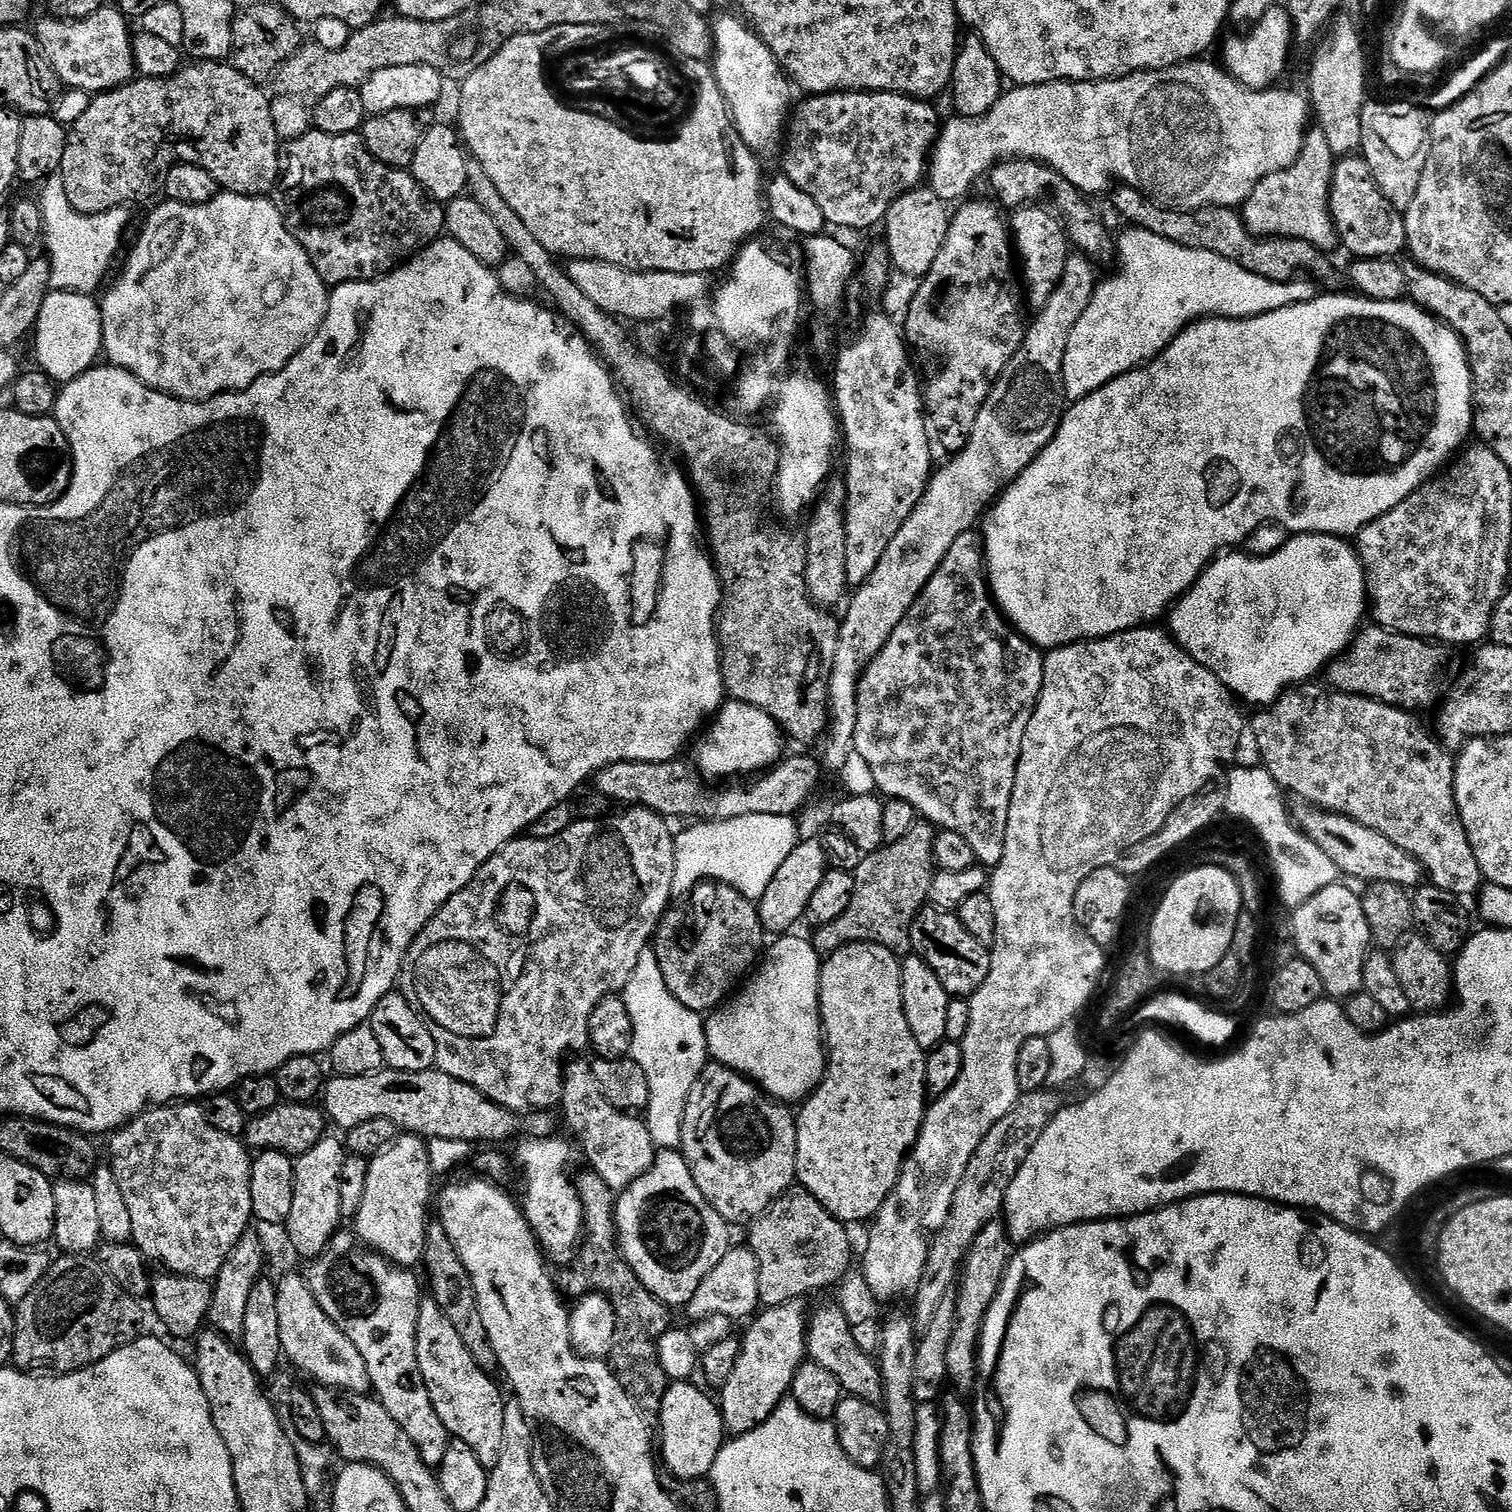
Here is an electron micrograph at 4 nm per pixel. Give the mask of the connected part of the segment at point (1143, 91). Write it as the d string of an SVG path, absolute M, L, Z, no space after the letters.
M1197 58L1182 64L1172 64L1169 68L1149 68L1147 72L1134 72L1131 76L1115 76L1112 80L1055 80L1049 84L1021 84L1009 87L986 114L981 116L956 114L953 115L953 120L945 119L943 121L935 147L930 155L930 186L944 201L953 202L952 200L956 200L955 202L960 202L971 193L968 191L979 182L980 176L987 177L1001 160L1025 158L1049 164L1050 167L1064 175L1075 188L1080 189L1085 194L1104 191L1107 193L1113 187L1112 180L1120 180L1116 182L1137 188L1140 192L1153 196L1155 200L1159 200L1160 203L1169 205L1176 210L1213 206L1236 208L1250 198L1254 186L1258 186L1258 182L1262 182L1262 178L1266 178L1283 168L1289 168L1298 158L1298 154L1302 154L1304 137L1310 131L1310 123L1308 124L1310 100L1305 93L1303 96L1300 92L1291 92L1288 88L1280 88L1281 86L1248 87L1243 81L1236 80L1227 68L1219 63L1216 64L1211 64L1208 58Z

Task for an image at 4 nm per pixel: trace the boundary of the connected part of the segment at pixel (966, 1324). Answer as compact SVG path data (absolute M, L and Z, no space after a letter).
M999 1219L991 1220L976 1235L972 1249L968 1251L956 1299L954 1338L950 1339L950 1348L946 1355L946 1366L951 1383L956 1383L960 1388L972 1388L975 1386L976 1380L978 1381L978 1353L984 1330L984 1320L1002 1286L1004 1275L1008 1273L1013 1255L1014 1241L1009 1235L1009 1226Z

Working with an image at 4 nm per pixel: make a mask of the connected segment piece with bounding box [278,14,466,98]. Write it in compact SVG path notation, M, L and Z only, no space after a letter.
M392 14L353 31L350 42L342 50L328 50L315 42L305 43L290 57L278 73L278 81L285 93L303 98L319 98L339 88L360 88L378 70L390 66L418 66L426 64L442 72L444 52L448 42L457 34L464 34L465 25L451 20L411 20L408 16Z

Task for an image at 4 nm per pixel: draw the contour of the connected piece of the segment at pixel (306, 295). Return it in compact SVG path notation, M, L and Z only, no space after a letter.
M227 190L221 191L214 199L205 204L183 204L178 200L165 199L164 204L160 204L152 212L152 217L144 224L144 233L140 236L140 241L136 244L136 249L128 256L128 261L124 264L124 269L120 272L120 277L116 281L111 281L112 289L108 293L105 291L102 296L102 303L100 304L101 314L104 318L104 342L103 351L108 354L112 360L111 363L118 368L125 368L128 372L132 372L135 376L152 388L157 388L160 392L165 392L168 396L177 396L180 400L209 400L212 396L220 396L223 392L241 392L243 388L249 388L251 384L258 378L268 376L271 372L280 372L289 364L297 354L304 349L304 347L311 342L314 334L318 334L318 330L322 326L322 322L328 313L328 298L330 295L329 285L325 284L323 276L315 264L312 263L312 257L309 256L307 250L304 249L303 243L298 239L294 233L288 229L288 224L284 221L284 216L271 204L271 199L263 196L239 196L237 192L229 192Z

